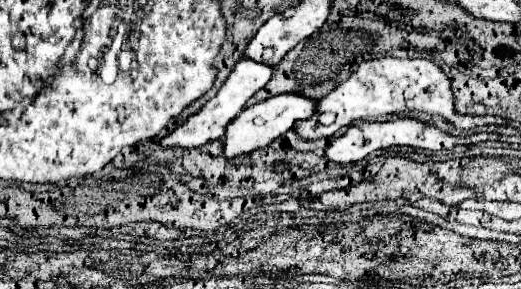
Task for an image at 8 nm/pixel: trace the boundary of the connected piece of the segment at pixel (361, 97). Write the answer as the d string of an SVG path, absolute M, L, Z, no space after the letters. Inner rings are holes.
M383 57L365 61L359 69L341 85L337 85L323 101L317 105L317 115L295 123L295 131L305 139L329 139L341 127L349 127L359 119L373 119L389 113L411 113L423 111L431 115L441 115L451 121L457 129L473 129L479 125L495 125L495 117L489 115L461 115L455 109L455 95L449 77L431 59L395 59Z

